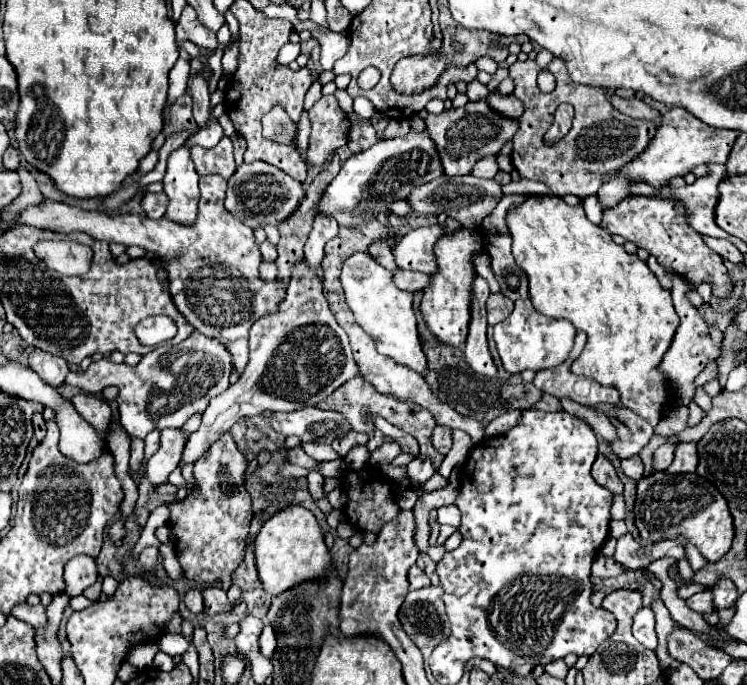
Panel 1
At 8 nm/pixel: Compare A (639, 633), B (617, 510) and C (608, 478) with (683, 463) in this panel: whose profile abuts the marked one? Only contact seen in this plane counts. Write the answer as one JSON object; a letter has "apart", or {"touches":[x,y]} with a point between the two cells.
{"A":"apart","B":"apart","C":"apart"}

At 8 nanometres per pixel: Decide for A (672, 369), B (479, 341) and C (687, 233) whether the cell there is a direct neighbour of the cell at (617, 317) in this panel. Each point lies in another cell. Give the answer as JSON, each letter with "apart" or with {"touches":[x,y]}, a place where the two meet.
{"A":{"touches":[671,338]},"B":"apart","C":{"touches":[605,229]}}

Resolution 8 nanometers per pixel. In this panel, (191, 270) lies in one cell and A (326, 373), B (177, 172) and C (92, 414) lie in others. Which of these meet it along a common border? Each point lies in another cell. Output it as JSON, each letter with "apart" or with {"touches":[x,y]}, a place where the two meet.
{"A":{"touches":[253,324]},"B":{"touches":[197,209]},"C":"apart"}

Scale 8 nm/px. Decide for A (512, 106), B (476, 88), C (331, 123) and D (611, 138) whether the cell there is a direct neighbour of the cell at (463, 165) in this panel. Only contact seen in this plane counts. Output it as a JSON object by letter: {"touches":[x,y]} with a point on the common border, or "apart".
{"A":{"touches":[499,112]},"B":{"touches":[478,99]},"C":"apart","D":{"touches":[516,131]}}

